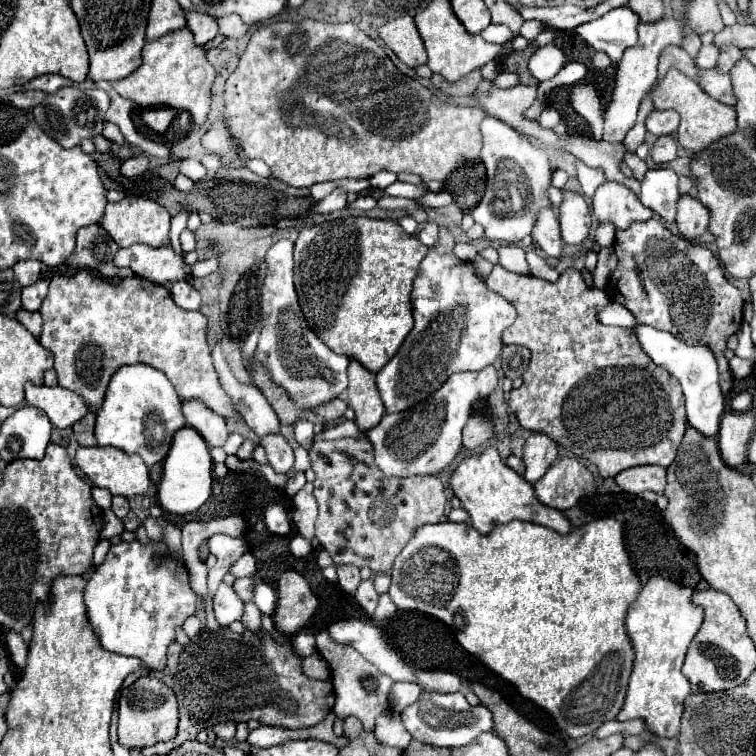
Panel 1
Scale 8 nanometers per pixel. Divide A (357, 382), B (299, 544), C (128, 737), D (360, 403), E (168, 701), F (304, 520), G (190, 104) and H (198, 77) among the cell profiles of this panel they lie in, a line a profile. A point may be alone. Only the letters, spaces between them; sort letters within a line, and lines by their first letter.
A D
B
C E
F
G H

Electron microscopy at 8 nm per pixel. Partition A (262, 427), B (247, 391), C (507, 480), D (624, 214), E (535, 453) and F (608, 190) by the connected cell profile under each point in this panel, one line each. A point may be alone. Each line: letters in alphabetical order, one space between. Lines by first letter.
A B
C
D F
E

